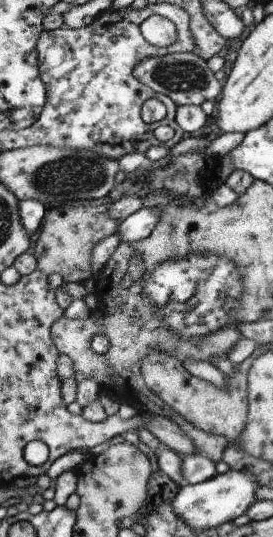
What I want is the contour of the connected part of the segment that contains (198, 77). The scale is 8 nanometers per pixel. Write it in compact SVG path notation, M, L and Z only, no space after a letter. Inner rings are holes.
M172 53L166 56L148 57L135 65L133 77L139 79L153 91L166 95L178 106L196 105L201 107L205 101L217 101L223 86L215 78L213 71L208 67L207 60L198 57L197 53Z

